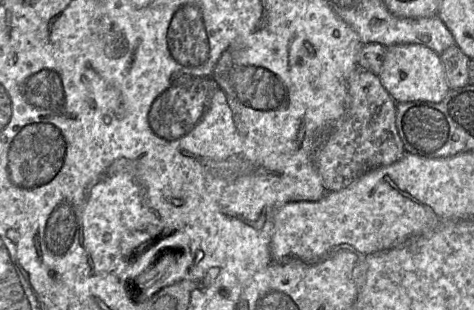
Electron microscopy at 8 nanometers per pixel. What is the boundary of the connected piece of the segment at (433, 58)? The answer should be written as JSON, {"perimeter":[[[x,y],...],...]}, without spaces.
{"perimeter":[[[396,44],[387,47],[380,73],[381,84],[396,103],[409,101],[441,102],[450,87],[440,55],[421,44]]]}

